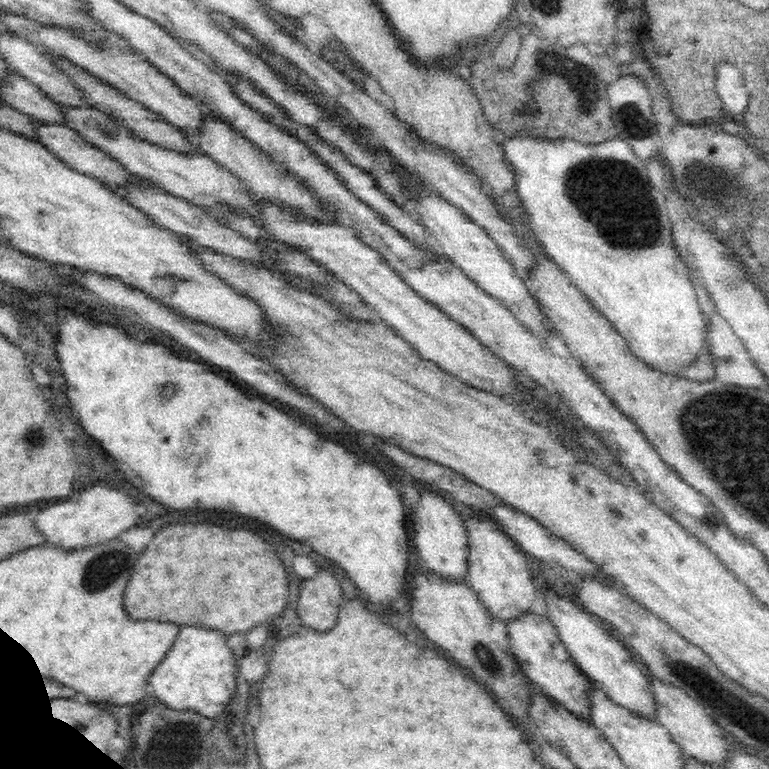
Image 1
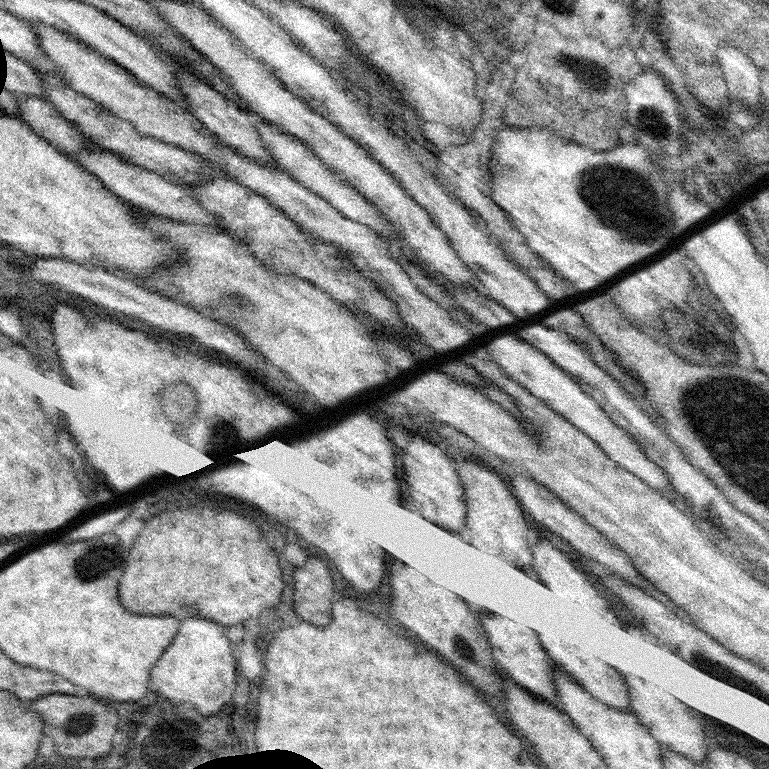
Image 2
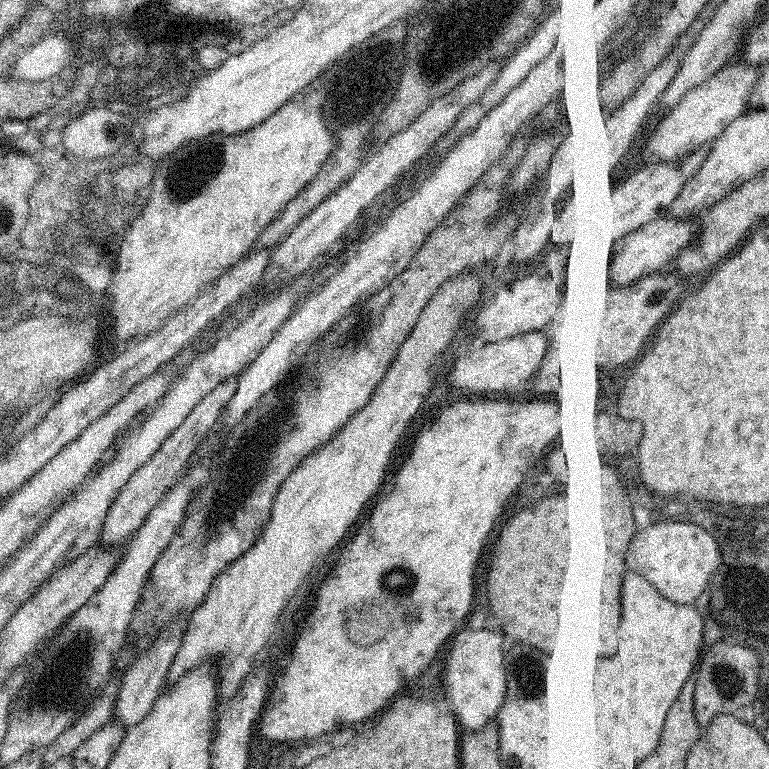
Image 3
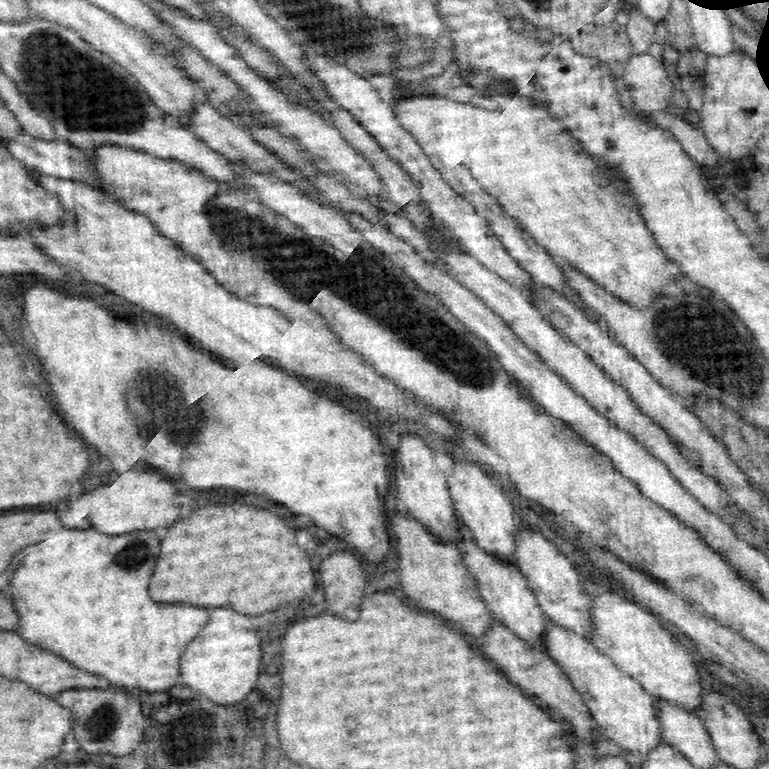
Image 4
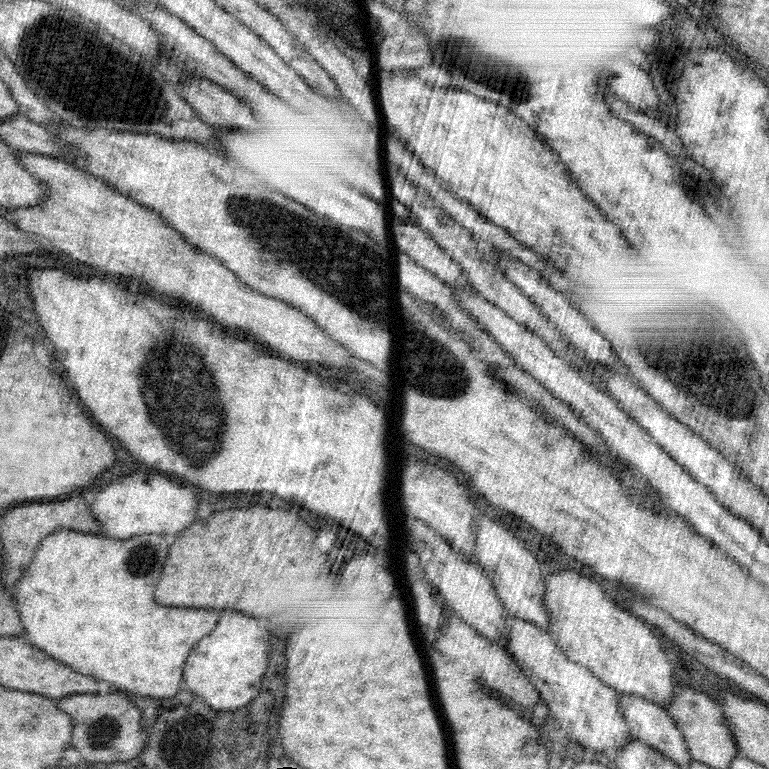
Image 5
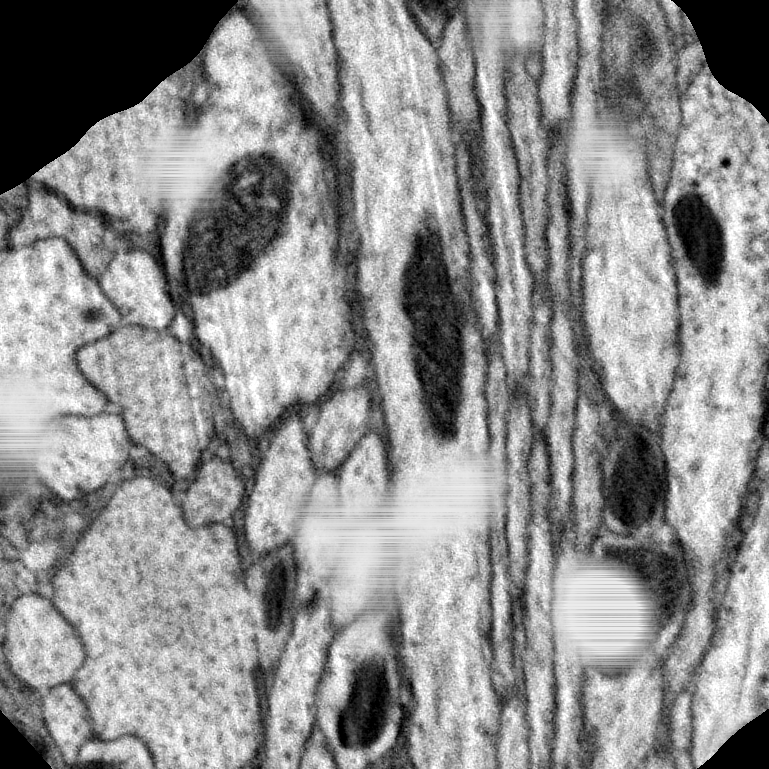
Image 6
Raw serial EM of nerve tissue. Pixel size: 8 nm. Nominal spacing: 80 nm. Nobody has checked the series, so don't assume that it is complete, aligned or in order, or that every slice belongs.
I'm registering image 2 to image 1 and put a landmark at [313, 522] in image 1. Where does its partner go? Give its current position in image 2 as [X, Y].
[295, 508]

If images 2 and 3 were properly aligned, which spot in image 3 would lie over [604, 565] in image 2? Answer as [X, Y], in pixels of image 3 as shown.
[614, 161]

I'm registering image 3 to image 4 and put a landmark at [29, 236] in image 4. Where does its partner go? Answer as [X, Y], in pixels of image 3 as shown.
[203, 738]

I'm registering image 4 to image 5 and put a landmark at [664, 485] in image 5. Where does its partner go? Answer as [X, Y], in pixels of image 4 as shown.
[683, 476]

